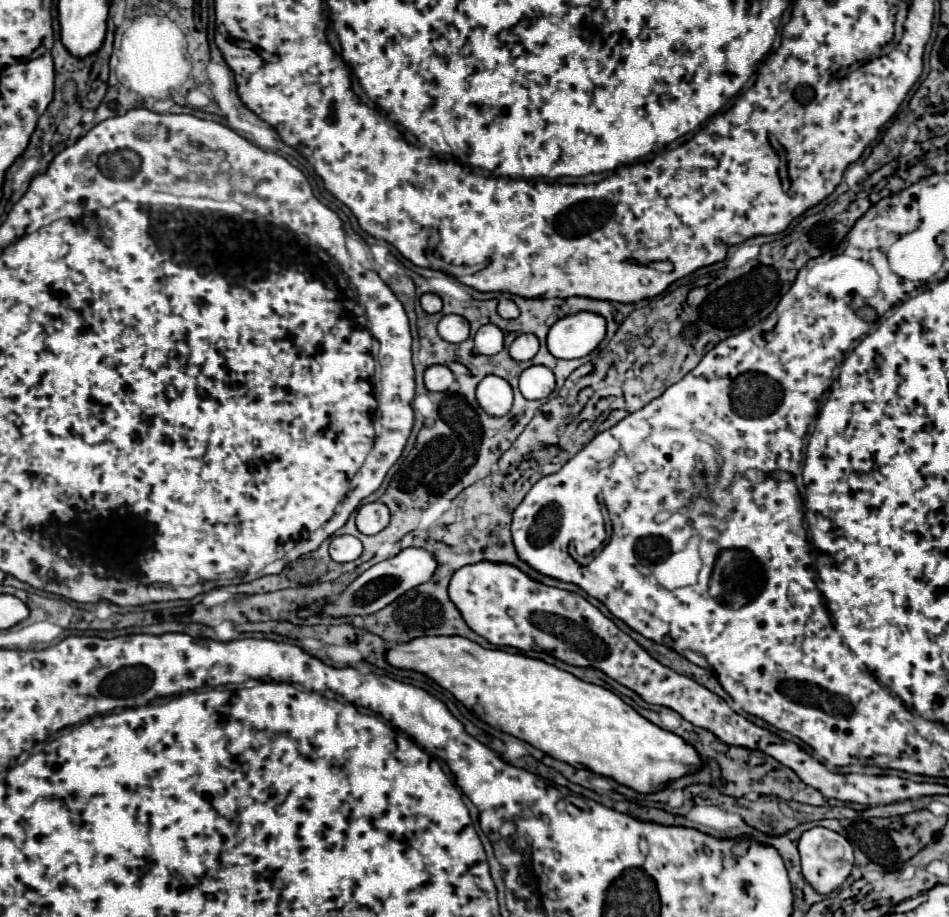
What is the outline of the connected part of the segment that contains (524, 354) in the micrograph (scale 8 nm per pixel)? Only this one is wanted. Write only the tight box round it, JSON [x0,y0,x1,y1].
[509,334,539,360]

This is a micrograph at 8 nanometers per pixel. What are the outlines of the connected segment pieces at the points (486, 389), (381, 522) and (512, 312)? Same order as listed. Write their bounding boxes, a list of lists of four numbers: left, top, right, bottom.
[[477,376,513,416],[357,502,389,534],[497,300,519,318]]

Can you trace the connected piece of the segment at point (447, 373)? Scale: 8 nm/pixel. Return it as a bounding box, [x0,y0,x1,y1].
[425,366,453,392]

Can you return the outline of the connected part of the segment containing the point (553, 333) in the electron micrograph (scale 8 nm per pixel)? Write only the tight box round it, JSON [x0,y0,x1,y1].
[547,312,607,360]

